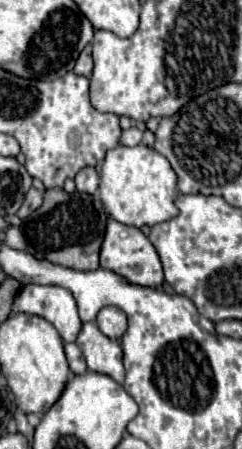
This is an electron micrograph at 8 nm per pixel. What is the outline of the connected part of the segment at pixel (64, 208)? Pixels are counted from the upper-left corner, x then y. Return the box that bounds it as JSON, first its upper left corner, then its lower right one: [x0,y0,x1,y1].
[22,188,106,270]

